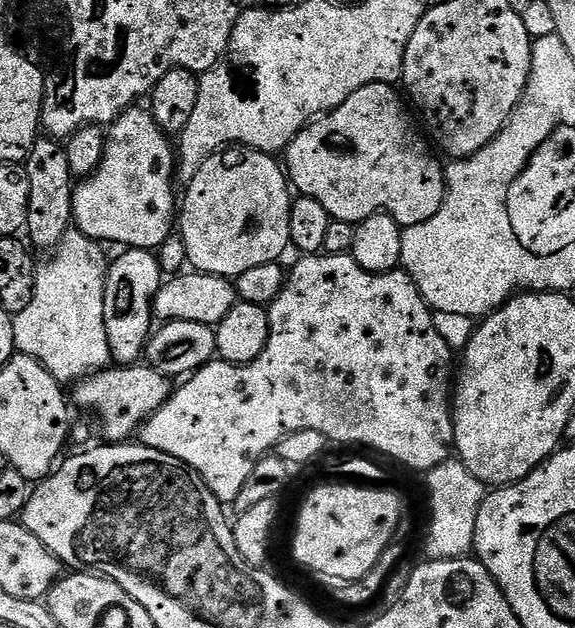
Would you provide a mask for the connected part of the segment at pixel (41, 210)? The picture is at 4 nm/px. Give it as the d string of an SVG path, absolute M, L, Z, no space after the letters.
M49 137L38 138L37 144L23 164L23 174L29 186L29 204L24 230L29 231L28 242L34 248L55 249L71 229L73 223L73 189L75 177L67 165L67 153L60 142Z

